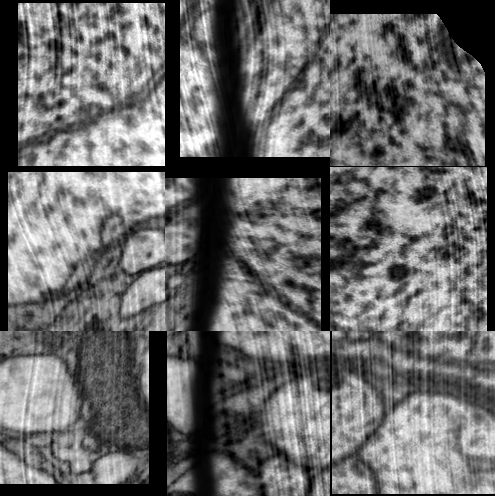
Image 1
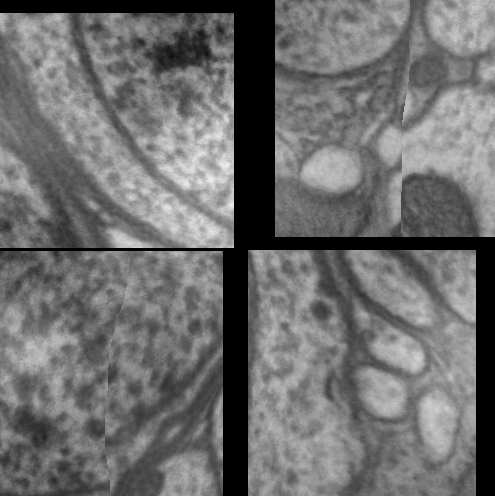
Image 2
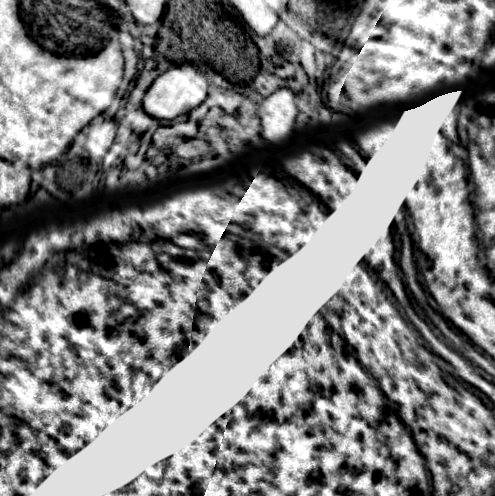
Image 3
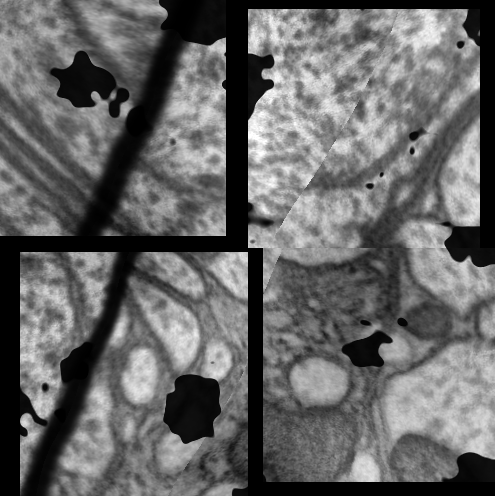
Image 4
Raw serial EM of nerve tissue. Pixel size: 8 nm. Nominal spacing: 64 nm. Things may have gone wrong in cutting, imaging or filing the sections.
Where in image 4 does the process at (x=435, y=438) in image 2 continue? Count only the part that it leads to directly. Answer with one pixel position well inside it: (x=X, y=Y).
(x=179, y=447)

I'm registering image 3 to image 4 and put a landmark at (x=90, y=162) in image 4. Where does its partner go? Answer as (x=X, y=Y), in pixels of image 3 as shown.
(x=403, y=332)

